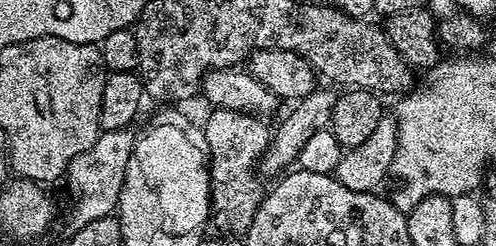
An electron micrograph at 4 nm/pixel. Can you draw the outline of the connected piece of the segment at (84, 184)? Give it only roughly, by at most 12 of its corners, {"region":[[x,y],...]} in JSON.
{"region":[[102,131],[71,161],[70,228],[116,212],[134,132]]}

